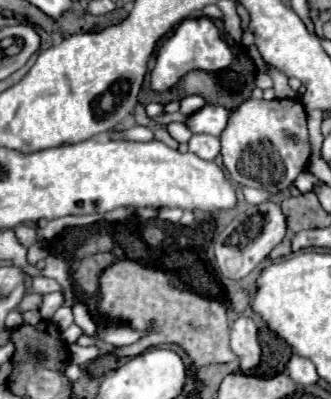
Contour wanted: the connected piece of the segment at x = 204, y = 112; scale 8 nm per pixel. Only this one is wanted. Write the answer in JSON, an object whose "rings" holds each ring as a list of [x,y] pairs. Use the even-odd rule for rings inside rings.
{"rings":[[[206,104],[202,110],[198,110],[196,114],[192,114],[186,122],[186,126],[194,132],[194,134],[212,134],[212,136],[220,136],[222,130],[226,128],[230,118],[230,112],[222,106],[214,106],[214,104]]]}

